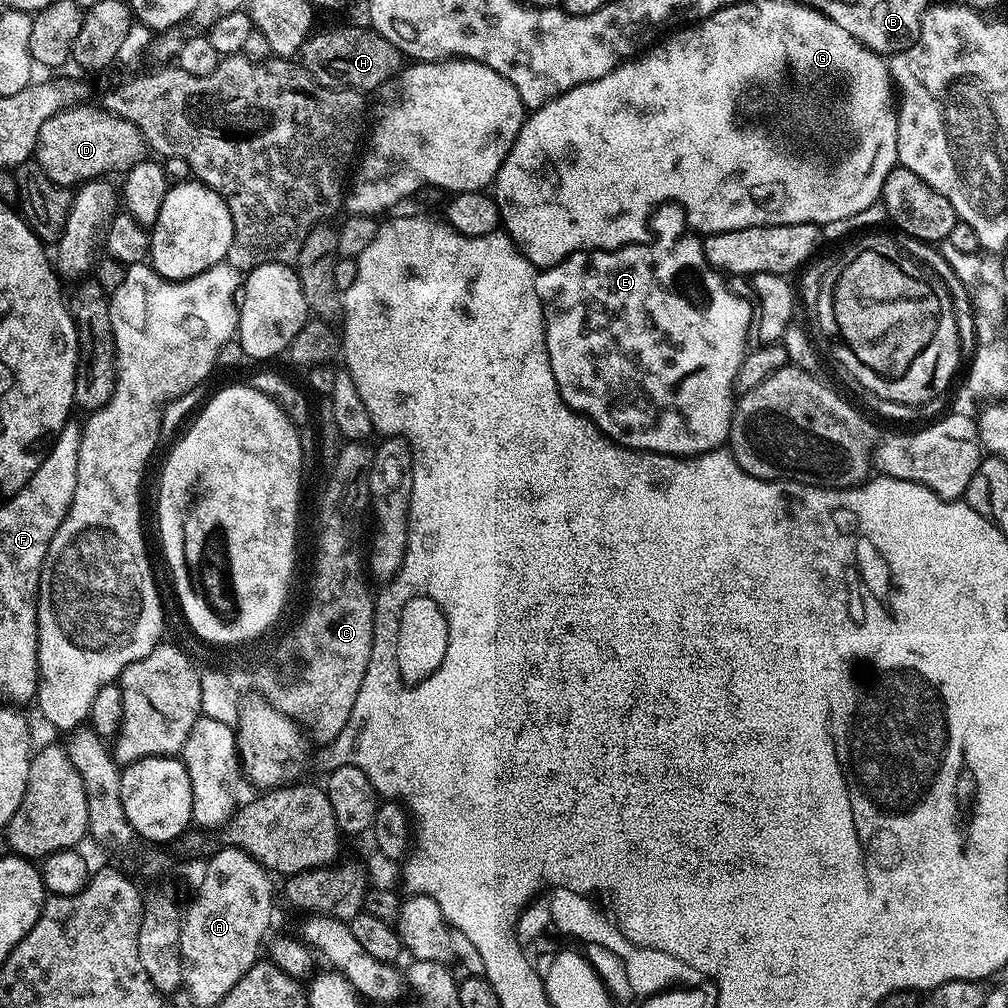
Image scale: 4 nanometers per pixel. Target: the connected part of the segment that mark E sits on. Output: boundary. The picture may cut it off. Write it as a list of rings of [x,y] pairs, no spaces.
[[[674,203],[661,204],[655,212],[652,213],[650,221],[651,239],[647,242],[639,244],[628,244],[624,248],[610,248],[607,250],[593,250],[591,252],[575,252],[574,255],[566,257],[560,264],[556,264],[553,268],[546,268],[536,273],[536,289],[542,294],[542,303],[544,306],[544,341],[546,342],[546,350],[550,358],[550,370],[554,374],[554,382],[558,382],[558,390],[562,394],[565,402],[575,410],[581,412],[583,416],[587,416],[597,426],[601,432],[613,440],[615,444],[621,444],[624,448],[634,448],[641,452],[664,452],[667,456],[699,456],[702,452],[714,452],[721,446],[728,444],[728,432],[732,428],[732,414],[734,411],[734,389],[737,387],[736,376],[740,373],[740,366],[744,361],[746,349],[749,347],[748,336],[750,340],[750,329],[754,324],[754,308],[747,299],[744,300],[736,292],[728,289],[728,284],[723,275],[717,272],[715,268],[710,266],[710,262],[704,253],[704,245],[701,237],[693,232],[688,226],[688,214],[680,205]]]

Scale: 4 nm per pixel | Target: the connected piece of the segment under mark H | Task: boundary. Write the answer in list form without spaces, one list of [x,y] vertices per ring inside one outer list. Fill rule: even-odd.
[[[368,26],[313,31],[307,42],[300,47],[298,60],[322,86],[350,88],[361,94],[372,91],[375,93],[383,88],[402,67],[402,53],[393,44],[386,42],[386,38],[382,38],[379,32]]]

